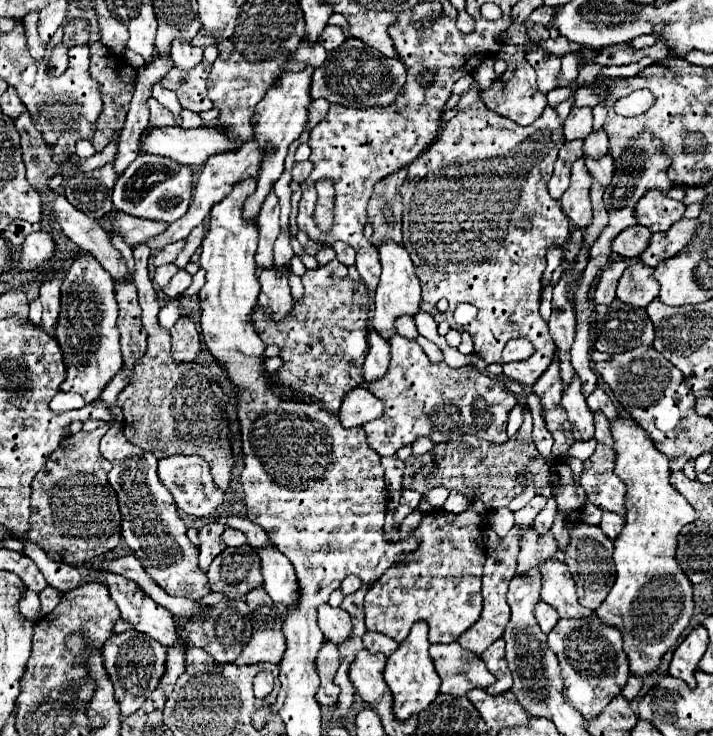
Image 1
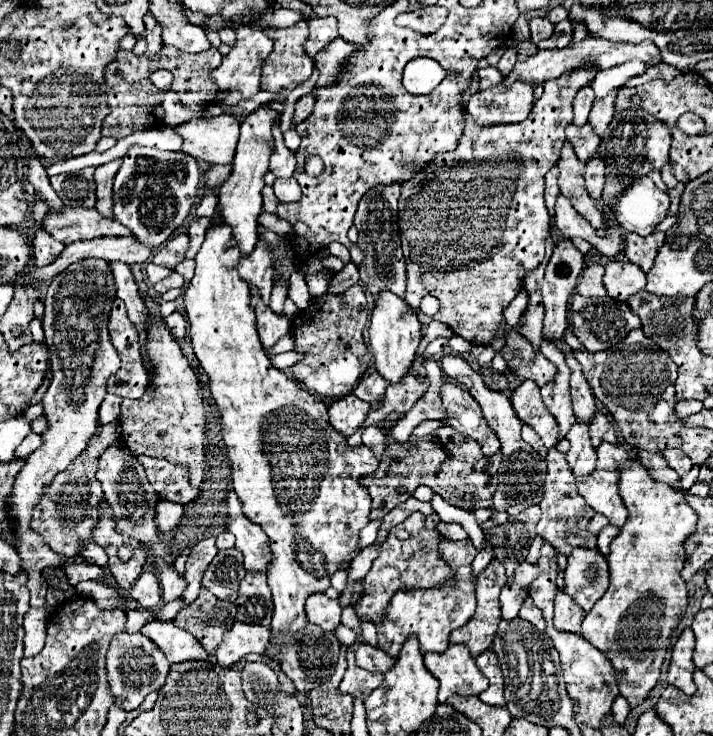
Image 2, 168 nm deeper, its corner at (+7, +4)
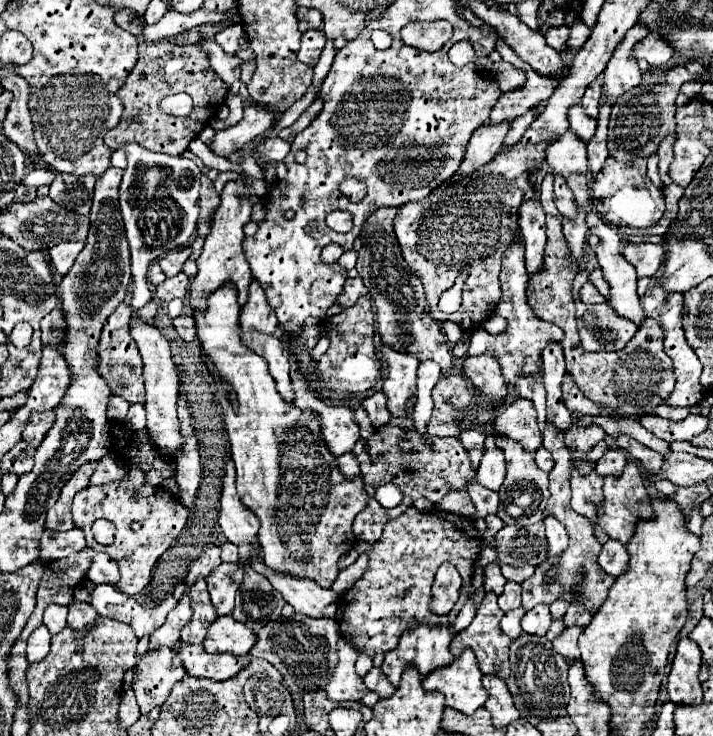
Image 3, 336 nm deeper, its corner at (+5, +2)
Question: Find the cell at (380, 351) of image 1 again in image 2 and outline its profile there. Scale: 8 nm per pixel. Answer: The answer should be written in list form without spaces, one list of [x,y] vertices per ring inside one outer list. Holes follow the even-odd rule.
[[[371,370],[367,376],[363,376],[363,380],[361,380],[361,382],[357,384],[357,388],[353,390],[353,394],[355,394],[357,398],[373,404],[373,402],[379,402],[379,400],[381,400],[381,396],[383,396],[383,392],[385,392],[385,386],[387,386],[387,380],[385,380],[379,372]]]

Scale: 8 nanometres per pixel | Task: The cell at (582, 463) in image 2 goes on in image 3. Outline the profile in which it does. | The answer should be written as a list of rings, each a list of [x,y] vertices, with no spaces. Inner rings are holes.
[[[573,468],[573,472],[571,472],[571,490],[573,490],[571,508],[591,520],[591,524],[595,528],[595,536],[597,536],[599,542],[609,540],[607,534],[597,522],[599,506],[603,506],[603,476],[599,476],[595,470],[587,476],[581,476]]]

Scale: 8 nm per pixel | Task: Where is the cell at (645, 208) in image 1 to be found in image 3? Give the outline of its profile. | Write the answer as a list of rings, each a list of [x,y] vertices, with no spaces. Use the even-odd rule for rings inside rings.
[[[607,158],[599,174],[593,176],[593,194],[591,200],[595,210],[613,226],[629,226],[629,228],[649,228],[659,222],[665,212],[665,200],[659,186],[655,186],[647,178],[647,160],[643,162],[615,162],[615,158]]]

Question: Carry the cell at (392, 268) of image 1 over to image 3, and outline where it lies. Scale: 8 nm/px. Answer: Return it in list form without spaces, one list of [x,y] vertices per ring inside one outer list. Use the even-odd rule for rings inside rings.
[[[381,346],[383,360],[387,362],[387,378],[383,392],[387,396],[387,410],[393,418],[405,418],[409,404],[417,402],[417,366],[419,358],[401,354],[389,346]]]

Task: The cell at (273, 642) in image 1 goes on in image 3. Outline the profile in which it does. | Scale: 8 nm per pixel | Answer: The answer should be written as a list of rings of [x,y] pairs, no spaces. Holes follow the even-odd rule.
[[[219,616],[207,630],[203,648],[207,652],[229,652],[235,656],[245,656],[255,644],[255,634],[231,616]]]

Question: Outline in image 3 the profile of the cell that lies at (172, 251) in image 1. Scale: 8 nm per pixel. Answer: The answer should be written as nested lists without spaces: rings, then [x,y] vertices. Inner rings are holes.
[[[185,246],[185,248],[175,248],[175,250],[169,250],[167,254],[163,254],[157,262],[161,266],[161,270],[167,274],[167,276],[175,276],[181,272],[185,260],[191,256],[191,248]]]

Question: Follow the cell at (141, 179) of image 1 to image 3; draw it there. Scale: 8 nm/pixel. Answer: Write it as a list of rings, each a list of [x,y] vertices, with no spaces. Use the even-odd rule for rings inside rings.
[[[137,144],[121,146],[127,152],[127,168],[123,174],[119,204],[125,222],[127,240],[131,246],[131,308],[139,310],[151,300],[151,290],[145,282],[149,264],[167,250],[185,246],[197,228],[199,216],[199,178],[201,170],[193,160],[183,156],[167,156],[145,150]]]

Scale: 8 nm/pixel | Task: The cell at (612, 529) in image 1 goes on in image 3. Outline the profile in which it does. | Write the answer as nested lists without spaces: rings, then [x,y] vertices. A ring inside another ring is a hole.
[[[607,540],[603,544],[603,550],[599,554],[599,566],[611,574],[611,576],[619,576],[627,570],[627,562],[629,562],[629,554],[625,550],[625,546],[617,540]]]

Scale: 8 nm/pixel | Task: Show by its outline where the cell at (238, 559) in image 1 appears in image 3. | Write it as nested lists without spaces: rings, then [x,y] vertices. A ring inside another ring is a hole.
[[[221,564],[207,576],[207,592],[217,610],[217,616],[231,614],[241,582],[243,568],[239,564]]]

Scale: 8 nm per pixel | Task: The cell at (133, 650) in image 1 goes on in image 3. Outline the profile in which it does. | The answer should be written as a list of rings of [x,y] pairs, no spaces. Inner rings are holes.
[[[159,648],[151,654],[147,652],[135,668],[133,678],[133,690],[137,694],[141,714],[161,706],[167,700],[173,684],[185,676],[185,666],[171,648]]]

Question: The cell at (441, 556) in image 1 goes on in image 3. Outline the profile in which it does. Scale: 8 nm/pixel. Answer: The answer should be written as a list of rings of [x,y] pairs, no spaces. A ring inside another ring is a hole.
[[[419,624],[413,632],[405,632],[399,640],[399,646],[391,652],[385,654],[385,662],[383,662],[383,672],[387,674],[389,682],[397,688],[399,686],[399,680],[401,680],[401,674],[407,666],[415,666],[417,672],[421,674],[421,680],[431,674],[433,670],[437,668],[443,668],[447,664],[451,664],[455,658],[451,656],[449,652],[449,642],[453,640],[455,634],[451,634],[451,628],[449,626],[427,626],[427,624]]]

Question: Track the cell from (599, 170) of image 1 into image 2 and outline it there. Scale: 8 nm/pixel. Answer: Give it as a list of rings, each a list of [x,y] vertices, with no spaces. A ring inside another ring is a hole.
[[[569,124],[565,132],[567,132],[567,140],[575,148],[577,158],[587,164],[597,154],[601,138],[589,128],[589,124],[585,124],[585,126],[573,126],[573,124]]]

